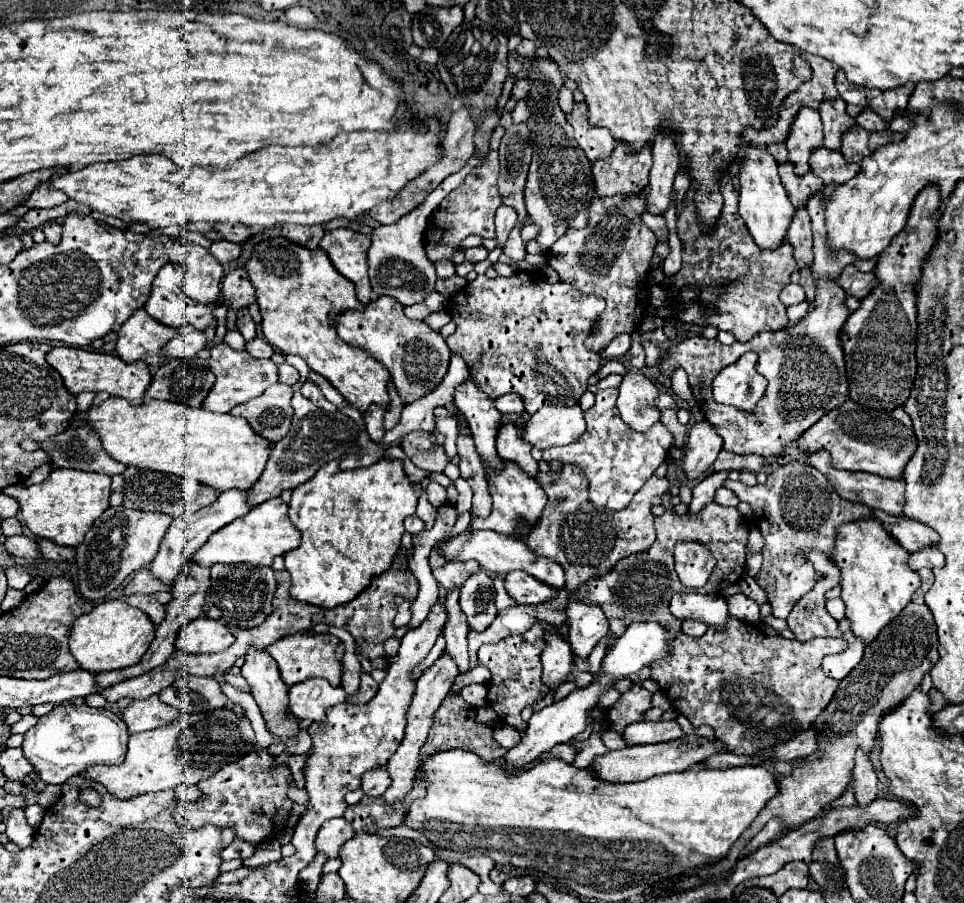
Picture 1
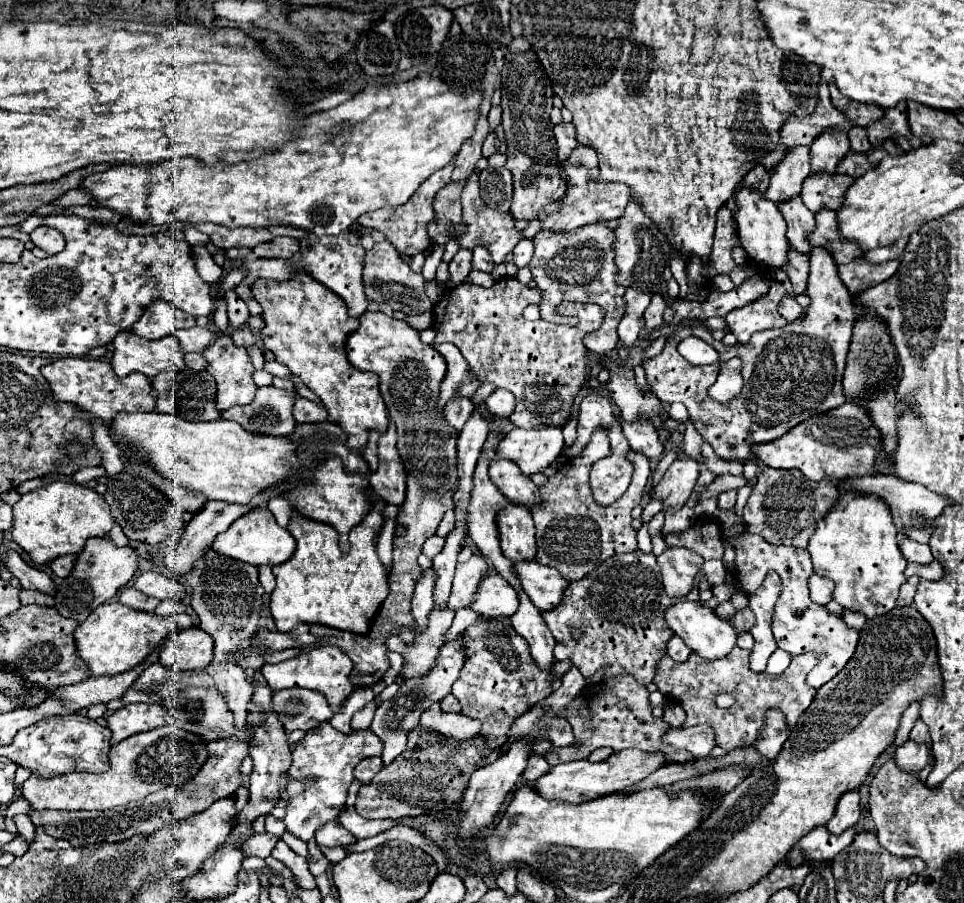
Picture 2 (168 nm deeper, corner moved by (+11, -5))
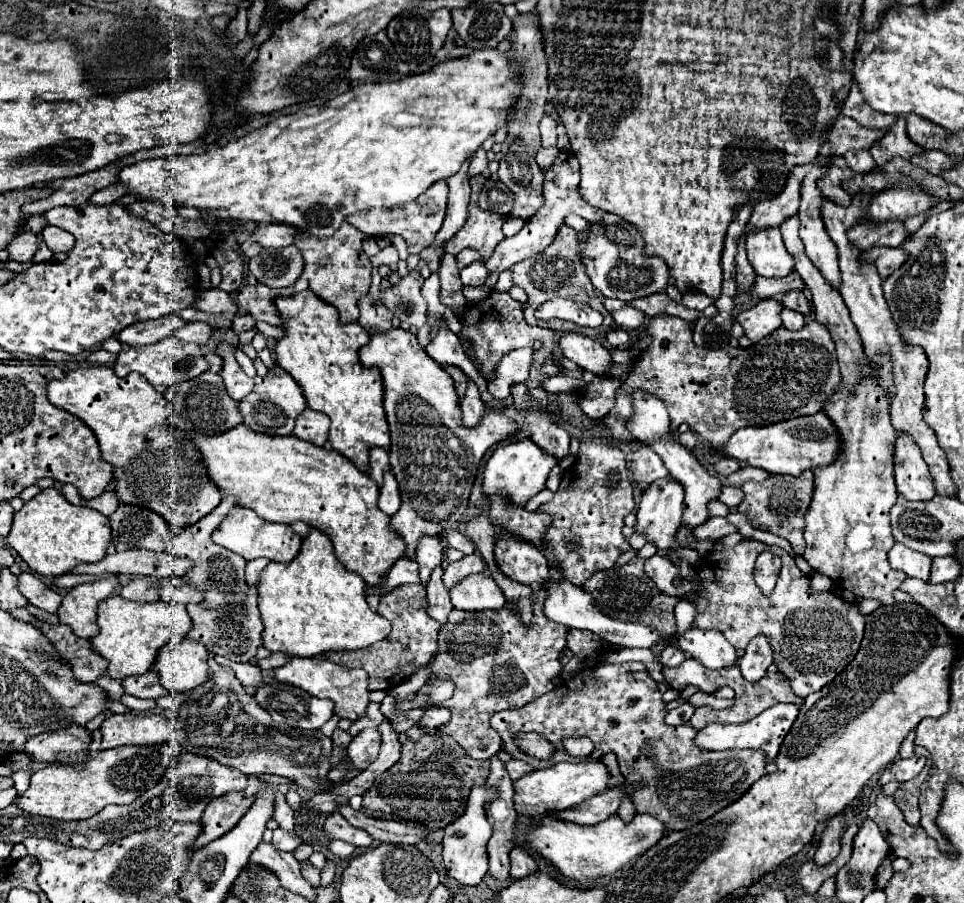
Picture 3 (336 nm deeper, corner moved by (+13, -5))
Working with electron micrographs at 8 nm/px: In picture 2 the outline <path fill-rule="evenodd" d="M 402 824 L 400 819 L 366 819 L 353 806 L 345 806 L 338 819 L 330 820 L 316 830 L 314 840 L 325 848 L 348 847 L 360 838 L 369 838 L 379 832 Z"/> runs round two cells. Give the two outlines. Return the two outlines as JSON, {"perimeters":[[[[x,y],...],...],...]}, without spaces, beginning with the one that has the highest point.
{"perimeters":[[[[345,806],[339,814],[338,822],[355,838],[369,838],[379,832],[402,824],[400,819],[366,819],[359,815],[353,806]]],[[[336,819],[330,820],[330,822],[318,828],[315,832],[314,840],[317,841],[319,846],[335,848],[338,846],[348,847],[350,844],[356,843],[358,839]]]]}

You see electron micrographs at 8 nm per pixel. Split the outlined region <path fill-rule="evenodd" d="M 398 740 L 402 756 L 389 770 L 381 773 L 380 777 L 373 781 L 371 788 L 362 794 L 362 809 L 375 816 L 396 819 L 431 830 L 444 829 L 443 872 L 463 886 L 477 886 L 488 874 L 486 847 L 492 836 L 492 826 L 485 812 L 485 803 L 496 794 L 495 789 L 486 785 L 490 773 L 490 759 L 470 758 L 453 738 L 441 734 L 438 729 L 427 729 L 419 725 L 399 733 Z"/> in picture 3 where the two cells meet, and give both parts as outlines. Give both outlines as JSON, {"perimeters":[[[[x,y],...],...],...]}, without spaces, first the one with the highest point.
{"perimeters":[[[[419,725],[399,733],[398,740],[402,756],[362,794],[362,809],[431,830],[449,827],[465,813],[471,790],[486,785],[490,759],[470,758],[453,738]]],[[[487,785],[473,788],[465,813],[449,827],[444,828],[445,837],[442,842],[443,872],[463,886],[477,886],[488,874],[487,841],[492,836],[492,826],[488,822],[485,803],[496,794],[495,789]]]]}

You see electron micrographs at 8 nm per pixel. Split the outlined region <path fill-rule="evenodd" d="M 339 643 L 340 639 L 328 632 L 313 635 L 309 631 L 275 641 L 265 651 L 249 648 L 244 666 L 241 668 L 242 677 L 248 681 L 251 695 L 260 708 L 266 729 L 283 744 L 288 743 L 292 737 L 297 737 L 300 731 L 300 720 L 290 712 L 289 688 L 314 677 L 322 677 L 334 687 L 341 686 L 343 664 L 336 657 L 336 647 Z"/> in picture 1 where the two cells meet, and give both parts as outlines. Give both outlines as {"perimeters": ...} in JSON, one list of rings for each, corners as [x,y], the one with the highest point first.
{"perimeters":[[[[300,632],[289,637],[284,637],[274,644],[266,648],[268,655],[274,659],[278,665],[282,680],[290,688],[296,683],[314,679],[314,677],[322,677],[326,679],[334,687],[341,686],[342,666],[341,660],[336,657],[336,647],[340,643],[340,639],[328,632],[322,635],[313,635],[311,632]]],[[[249,648],[243,665],[241,668],[242,677],[248,681],[251,695],[260,708],[266,729],[283,744],[288,743],[292,737],[298,736],[300,720],[290,712],[289,688],[280,676],[278,665],[275,664],[274,659],[268,655],[266,650],[256,651],[254,648]]]]}

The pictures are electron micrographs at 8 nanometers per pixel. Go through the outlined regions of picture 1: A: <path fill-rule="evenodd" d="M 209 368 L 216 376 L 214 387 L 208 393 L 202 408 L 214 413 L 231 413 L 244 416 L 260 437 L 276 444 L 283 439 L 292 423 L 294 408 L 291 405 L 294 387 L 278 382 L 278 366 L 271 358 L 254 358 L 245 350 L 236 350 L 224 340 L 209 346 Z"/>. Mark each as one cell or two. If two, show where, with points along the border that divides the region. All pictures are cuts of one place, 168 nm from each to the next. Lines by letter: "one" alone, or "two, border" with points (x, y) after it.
A: two, border (277, 382), (268, 386), (258, 396), (237, 404), (229, 412)

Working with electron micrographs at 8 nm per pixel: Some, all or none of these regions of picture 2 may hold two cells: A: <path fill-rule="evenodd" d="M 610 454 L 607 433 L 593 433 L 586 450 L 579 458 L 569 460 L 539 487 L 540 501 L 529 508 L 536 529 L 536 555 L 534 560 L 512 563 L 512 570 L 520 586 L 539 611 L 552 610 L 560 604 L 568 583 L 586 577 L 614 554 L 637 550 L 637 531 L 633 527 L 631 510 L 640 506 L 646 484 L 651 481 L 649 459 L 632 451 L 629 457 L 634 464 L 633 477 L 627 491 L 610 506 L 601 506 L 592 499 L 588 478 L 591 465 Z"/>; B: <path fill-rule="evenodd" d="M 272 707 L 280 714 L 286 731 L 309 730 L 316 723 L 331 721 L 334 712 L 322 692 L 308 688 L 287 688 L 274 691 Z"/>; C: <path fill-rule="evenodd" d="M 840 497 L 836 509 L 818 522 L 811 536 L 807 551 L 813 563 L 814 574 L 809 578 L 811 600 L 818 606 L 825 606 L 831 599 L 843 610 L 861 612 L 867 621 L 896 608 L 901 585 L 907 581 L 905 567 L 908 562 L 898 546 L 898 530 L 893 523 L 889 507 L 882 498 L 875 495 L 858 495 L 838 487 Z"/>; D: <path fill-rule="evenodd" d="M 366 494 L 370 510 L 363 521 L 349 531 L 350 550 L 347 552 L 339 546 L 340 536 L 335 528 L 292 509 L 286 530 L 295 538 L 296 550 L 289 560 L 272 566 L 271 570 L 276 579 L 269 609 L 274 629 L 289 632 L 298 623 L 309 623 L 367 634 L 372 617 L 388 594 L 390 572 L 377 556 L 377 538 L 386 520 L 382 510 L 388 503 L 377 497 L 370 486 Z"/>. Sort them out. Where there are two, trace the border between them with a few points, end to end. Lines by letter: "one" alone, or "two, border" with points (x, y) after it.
A: two, border (534, 560), (536, 559), (544, 565), (554, 567), (568, 582)
B: one
C: two, border (814, 573), (826, 576), (833, 583), (832, 598)
D: one

